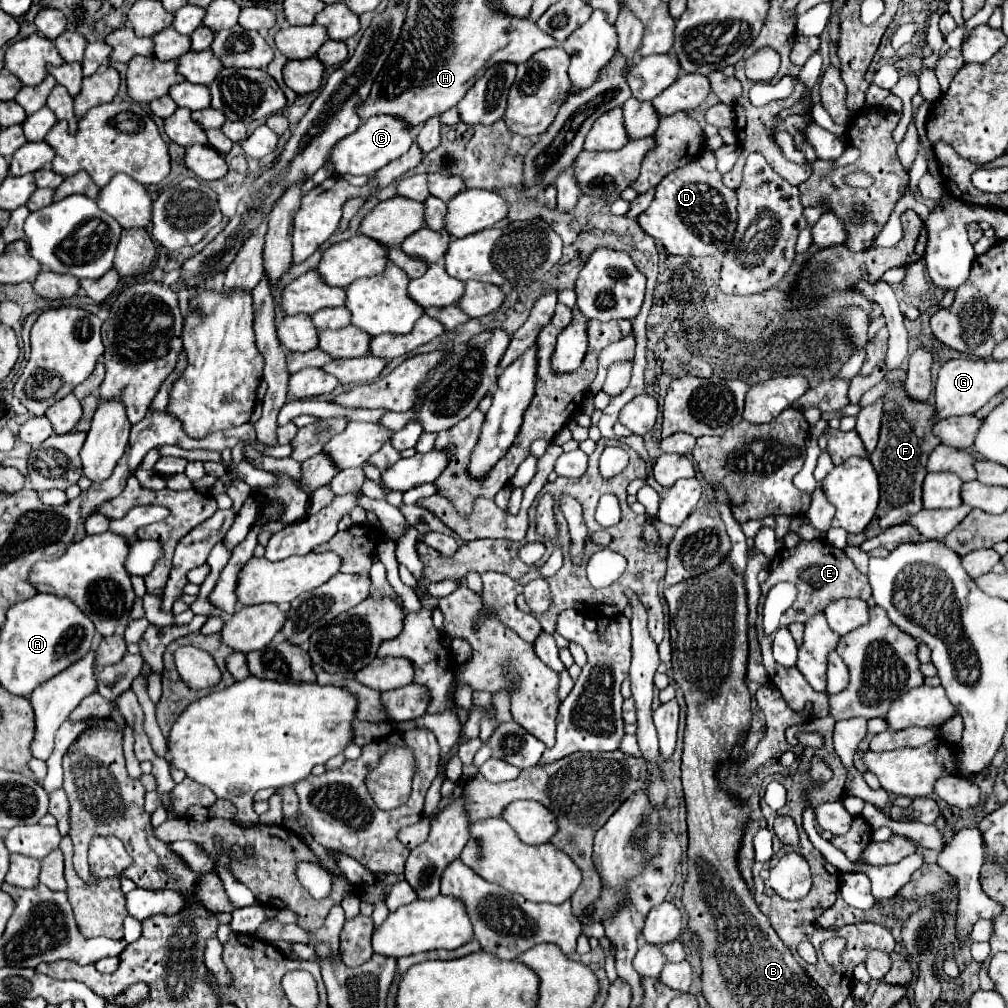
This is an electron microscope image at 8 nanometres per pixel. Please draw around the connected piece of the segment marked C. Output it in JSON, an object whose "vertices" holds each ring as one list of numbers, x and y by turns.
{"vertices":[[375,115,367,121,361,123,361,127,345,137,343,141,339,141,329,157,329,161,335,165,335,173,337,175,373,175,377,169,385,167,389,161,399,159,405,151,411,149,415,135,417,135,419,127,411,127,405,119,401,117,391,117,391,115]]}

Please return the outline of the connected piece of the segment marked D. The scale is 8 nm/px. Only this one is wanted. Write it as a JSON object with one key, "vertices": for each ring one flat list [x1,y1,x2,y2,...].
{"vertices":[[691,161,681,169,669,173,655,189,655,199,643,211,637,221,641,223,643,231,649,233,655,241,661,241,669,255,681,257,713,257,723,255,729,245,733,243,733,235,737,229,737,193,723,185,719,171,703,171,699,161]]}

